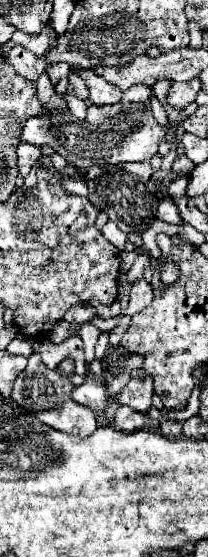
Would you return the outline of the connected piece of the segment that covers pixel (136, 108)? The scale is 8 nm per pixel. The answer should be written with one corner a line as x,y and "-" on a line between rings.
134,85
128,91
124,91
124,101
116,105
120,113
116,117
108,117
100,125
90,125
88,121
76,119
70,109
42,111
40,115
30,117
24,123
20,139
36,147
52,147
78,169
118,165
128,161
150,161
158,153
158,145
166,135
164,127
158,125
150,109
152,89
152,85

